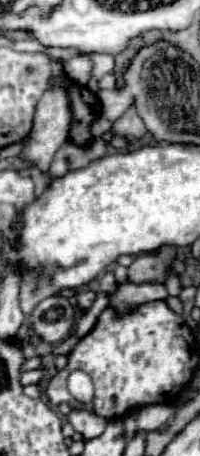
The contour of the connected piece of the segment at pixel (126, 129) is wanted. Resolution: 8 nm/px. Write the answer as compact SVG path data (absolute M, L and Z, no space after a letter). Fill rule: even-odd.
M131 106L119 120L113 122L113 134L119 134L119 136L125 136L127 140L137 140L141 136L145 136L147 128L143 124L143 120L139 118L135 106Z

